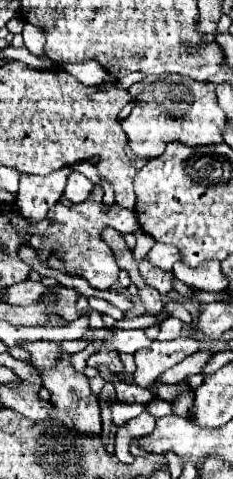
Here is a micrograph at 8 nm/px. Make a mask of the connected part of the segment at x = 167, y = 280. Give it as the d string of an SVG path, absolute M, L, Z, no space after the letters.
M141 261L139 273L141 273L143 281L145 281L149 287L157 289L161 295L167 295L167 293L173 289L173 285L171 285L173 273L171 273L171 271L161 271L161 269L149 265L147 261Z

